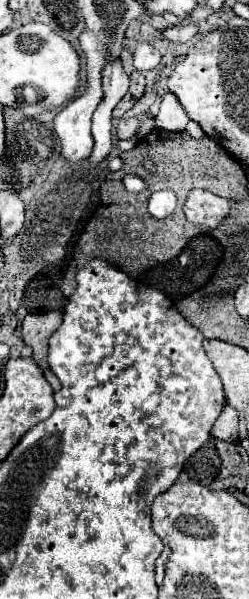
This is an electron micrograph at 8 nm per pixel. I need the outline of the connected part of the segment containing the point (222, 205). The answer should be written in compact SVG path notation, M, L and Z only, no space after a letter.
M196 188L189 192L183 212L187 220L201 224L201 226L215 228L221 222L221 218L227 214L229 208L231 208L229 200L207 190Z

